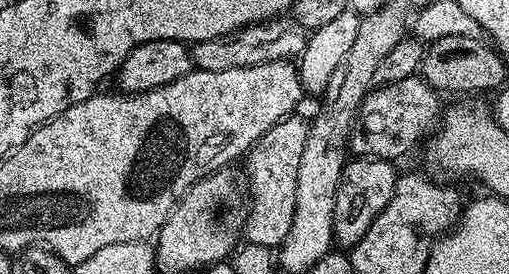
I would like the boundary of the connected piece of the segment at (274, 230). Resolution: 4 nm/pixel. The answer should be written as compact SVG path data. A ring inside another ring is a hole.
M300 116L282 118L265 136L261 136L246 155L245 182L253 205L245 223L245 238L257 246L278 248L289 236L297 204L297 168L301 168L301 152L305 152L308 119Z

